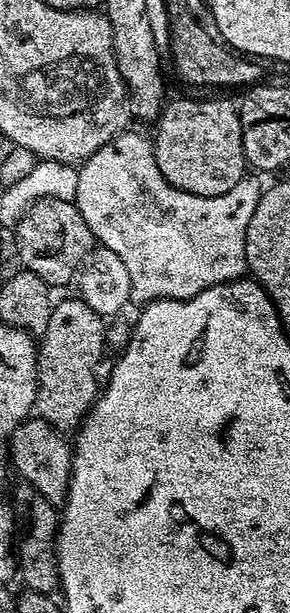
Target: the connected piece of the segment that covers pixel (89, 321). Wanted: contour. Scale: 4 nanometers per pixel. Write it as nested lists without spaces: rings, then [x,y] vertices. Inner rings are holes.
[[[79,296],[64,298],[55,303],[50,312],[50,324],[46,332],[39,335],[36,355],[36,379],[40,381],[36,389],[35,413],[61,432],[75,431],[84,417],[96,403],[96,365],[104,354],[106,346],[105,319],[87,306]]]

